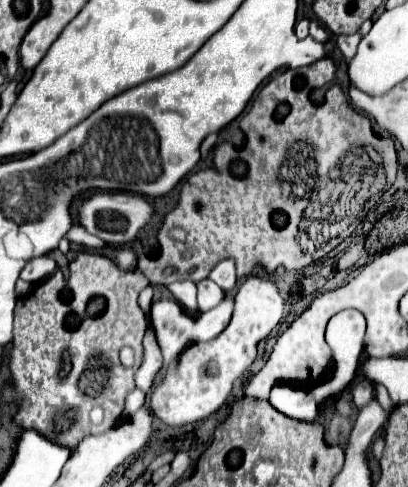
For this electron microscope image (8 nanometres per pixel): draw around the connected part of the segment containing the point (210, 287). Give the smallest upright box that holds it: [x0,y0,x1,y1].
[198,279,224,311]

